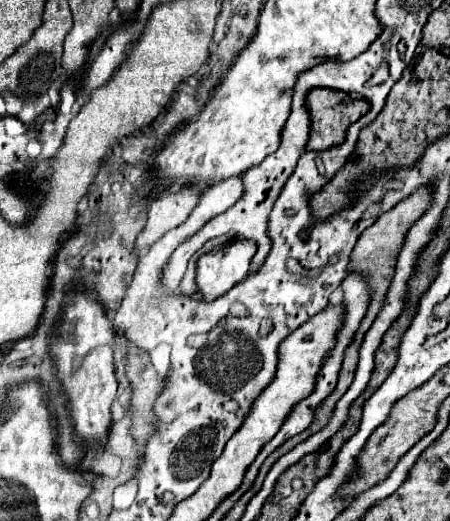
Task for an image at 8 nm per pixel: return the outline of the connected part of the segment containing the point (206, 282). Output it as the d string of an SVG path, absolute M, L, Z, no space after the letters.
M233 241L217 251L209 251L197 261L195 283L201 301L215 301L225 295L233 285L243 281L249 271L251 257L255 255L253 241Z

